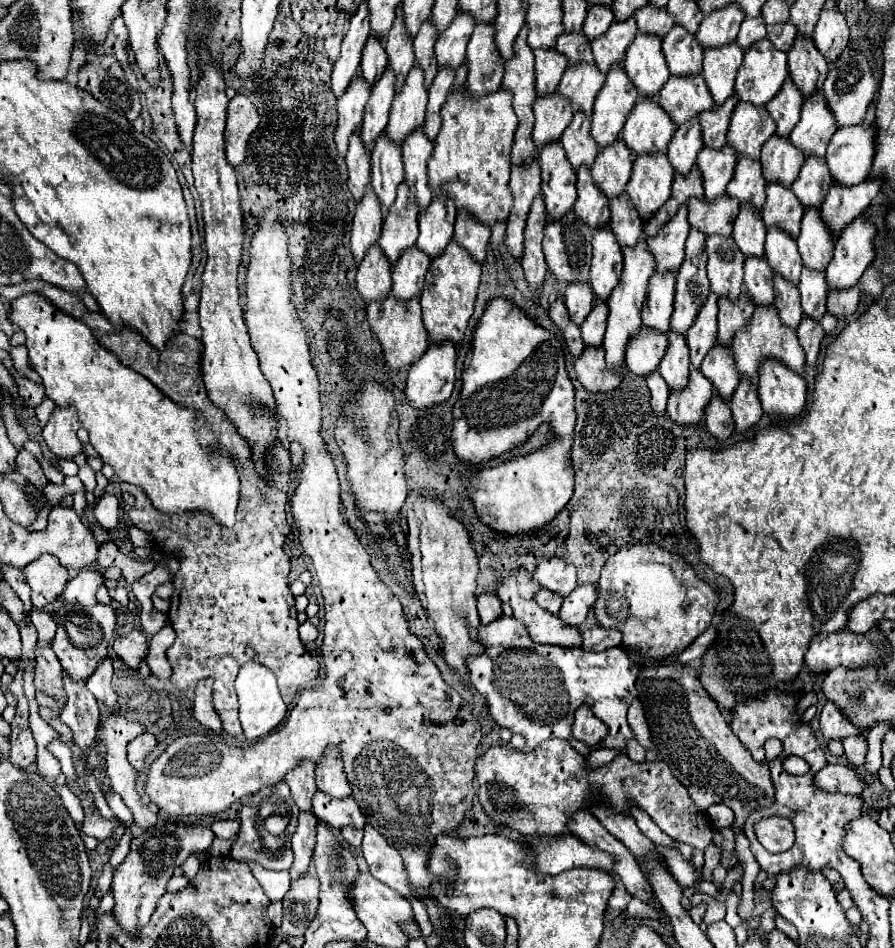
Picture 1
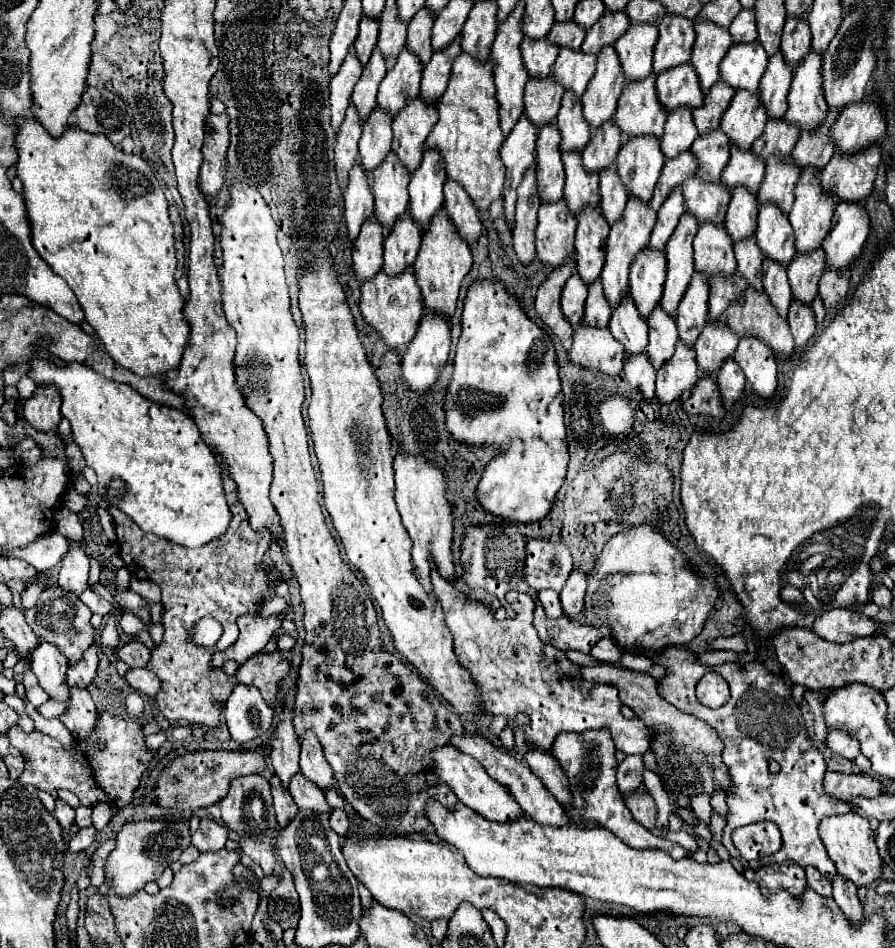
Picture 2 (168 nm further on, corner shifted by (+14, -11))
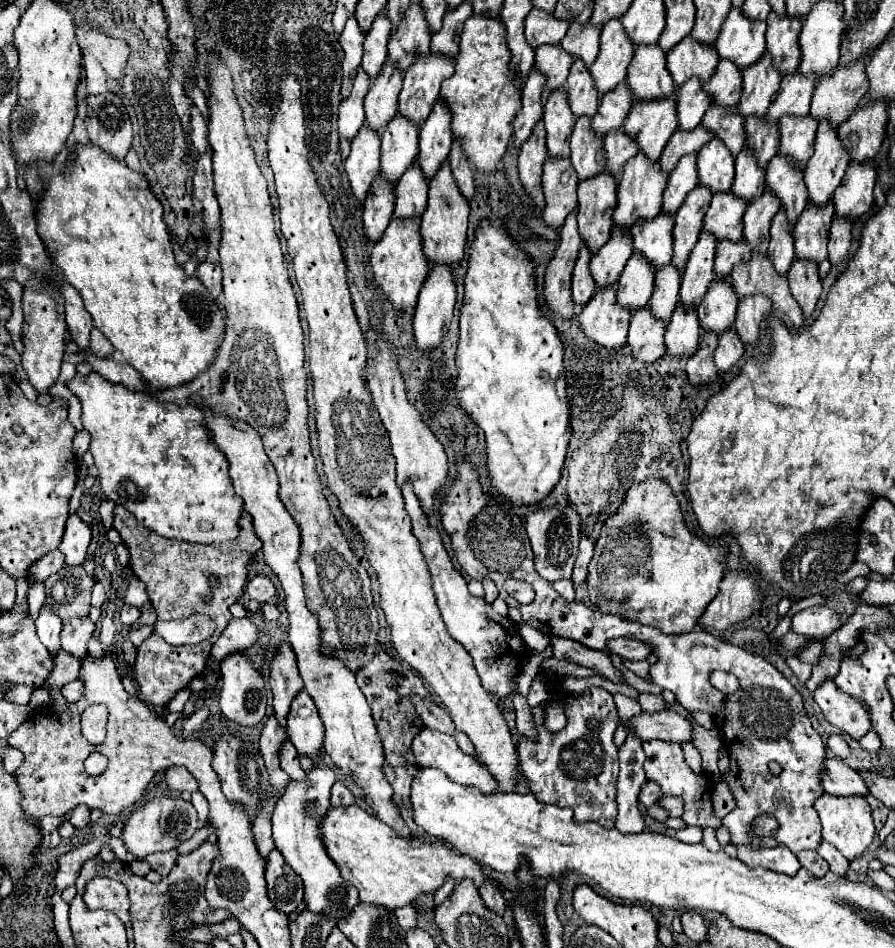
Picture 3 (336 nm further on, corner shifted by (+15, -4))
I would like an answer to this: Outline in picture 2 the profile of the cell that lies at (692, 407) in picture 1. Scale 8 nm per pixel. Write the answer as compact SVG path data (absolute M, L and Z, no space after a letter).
M678 342L670 364L662 368L656 376L656 402L672 404L674 400L684 400L698 382L698 366L694 364L694 350Z

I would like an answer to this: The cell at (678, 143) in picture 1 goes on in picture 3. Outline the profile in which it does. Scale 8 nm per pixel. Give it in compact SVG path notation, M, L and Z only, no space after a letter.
M691 77L689 81L685 81L685 85L679 87L677 95L679 95L679 99L677 99L679 127L695 129L701 123L709 105L713 103L713 97L703 89L701 79L697 79L697 77Z

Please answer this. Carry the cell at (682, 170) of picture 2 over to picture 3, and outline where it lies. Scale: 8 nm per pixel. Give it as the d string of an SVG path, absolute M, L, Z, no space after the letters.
M701 125L697 129L691 129L691 131L683 131L683 129L677 129L669 143L665 145L665 151L663 155L659 157L659 163L661 163L661 169L671 173L677 165L677 161L687 155L687 153L693 153L693 151L699 151L705 143L709 143L713 139L713 133L709 133L707 129L703 129Z

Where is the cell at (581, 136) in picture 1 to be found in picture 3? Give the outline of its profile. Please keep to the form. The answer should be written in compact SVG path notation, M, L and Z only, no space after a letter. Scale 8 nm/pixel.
M575 59L575 63L571 65L569 77L567 77L567 93L569 93L569 105L571 111L581 117L581 115L589 115L593 117L597 113L597 105L599 105L599 93L595 89L593 77L589 73L589 67Z

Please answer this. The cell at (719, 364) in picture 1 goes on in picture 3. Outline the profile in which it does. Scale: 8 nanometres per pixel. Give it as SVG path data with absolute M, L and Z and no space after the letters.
M715 279L709 285L701 305L697 307L701 327L705 331L715 331L715 333L723 333L725 329L733 327L737 315L737 303L739 299L729 279Z

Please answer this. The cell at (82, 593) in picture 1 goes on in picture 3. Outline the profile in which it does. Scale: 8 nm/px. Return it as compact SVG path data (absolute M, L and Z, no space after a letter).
M71 513L67 519L63 541L59 545L59 551L65 553L65 563L81 565L85 561L89 541L91 541L91 529L75 513Z

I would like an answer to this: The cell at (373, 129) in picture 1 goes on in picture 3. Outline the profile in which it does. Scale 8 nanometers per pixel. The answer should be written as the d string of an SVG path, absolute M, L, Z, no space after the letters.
M379 13L371 25L371 29L365 35L363 43L363 69L367 71L369 77L375 77L381 71L381 65L387 57L387 41L391 35L393 23L387 17L387 13Z

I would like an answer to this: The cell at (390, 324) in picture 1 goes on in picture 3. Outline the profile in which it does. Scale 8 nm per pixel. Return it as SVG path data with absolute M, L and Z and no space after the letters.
M407 217L401 221L391 219L383 237L375 243L375 247L371 251L371 267L373 267L375 283L387 295L387 299L395 305L395 309L415 307L419 289L429 273L429 263L427 263L427 257L423 253L419 223L421 223L419 217Z

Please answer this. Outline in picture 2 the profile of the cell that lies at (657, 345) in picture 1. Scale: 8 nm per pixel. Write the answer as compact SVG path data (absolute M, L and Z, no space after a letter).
M626 296L626 304L622 304L622 308L616 308L616 312L612 312L608 328L612 336L624 346L626 358L644 352L648 344L648 324L638 316L638 310L634 308L630 296Z

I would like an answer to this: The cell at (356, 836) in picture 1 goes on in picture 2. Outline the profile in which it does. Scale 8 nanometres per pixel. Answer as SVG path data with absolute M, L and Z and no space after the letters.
M334 808L332 814L330 814L330 826L332 826L332 830L338 836L346 836L348 830L350 830L350 820L348 820L348 816L342 810L336 810Z

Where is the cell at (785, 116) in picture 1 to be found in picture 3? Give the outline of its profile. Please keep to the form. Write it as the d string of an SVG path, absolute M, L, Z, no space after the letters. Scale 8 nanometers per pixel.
M769 13L767 17L767 51L773 55L773 63L781 73L797 71L801 63L801 33L803 19Z

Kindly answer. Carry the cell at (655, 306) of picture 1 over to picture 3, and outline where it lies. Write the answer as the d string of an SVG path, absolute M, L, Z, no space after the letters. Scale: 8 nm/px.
M659 213L653 219L641 219L631 229L633 249L645 255L657 269L673 257L673 215Z

